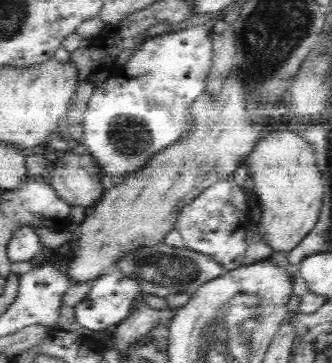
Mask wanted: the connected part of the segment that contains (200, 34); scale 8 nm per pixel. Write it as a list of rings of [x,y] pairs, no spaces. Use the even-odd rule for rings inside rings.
[[[219,19],[215,21],[207,21],[205,25],[189,26],[189,27],[179,27],[179,31],[173,31],[173,33],[159,33],[159,35],[147,35],[133,47],[133,51],[129,53],[129,59],[121,65],[121,72],[119,75],[105,76],[101,77],[93,88],[93,93],[88,97],[88,102],[86,111],[84,112],[84,119],[82,121],[82,137],[80,140],[80,145],[89,150],[91,154],[98,159],[98,164],[106,172],[106,175],[110,177],[115,176],[117,180],[104,180],[103,186],[105,189],[109,189],[118,182],[119,179],[123,179],[125,175],[133,170],[138,170],[146,161],[153,155],[156,151],[159,151],[162,147],[168,146],[169,143],[173,143],[179,136],[188,129],[188,117],[187,109],[193,103],[192,101],[203,93],[207,88],[207,81],[210,78],[211,68],[213,63],[215,63],[215,47],[212,47],[211,39],[209,39],[209,29],[208,27],[215,24]]]

